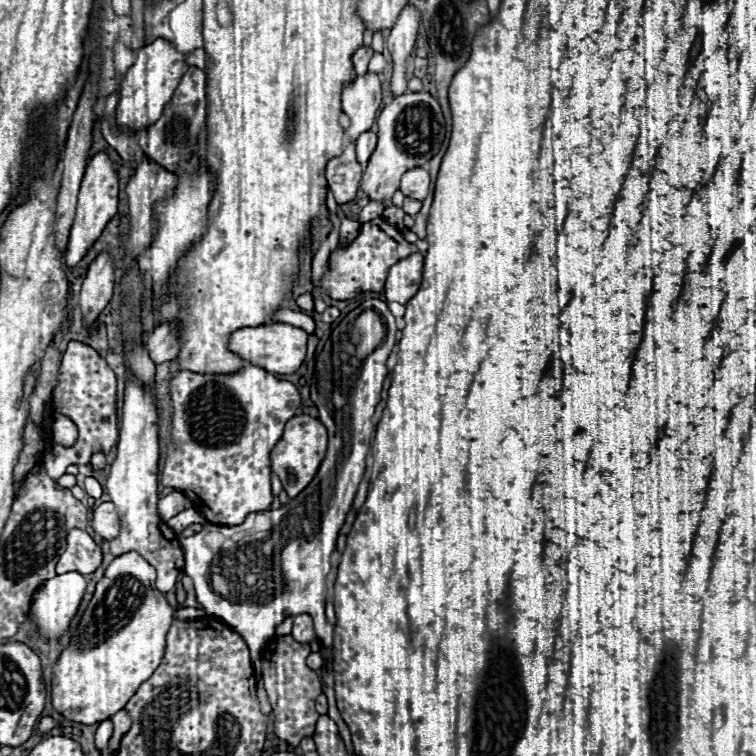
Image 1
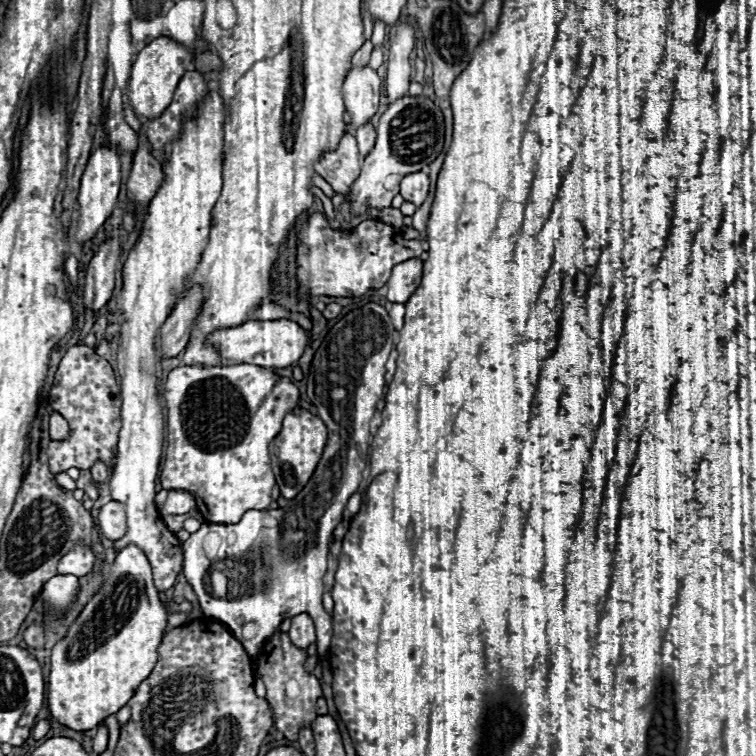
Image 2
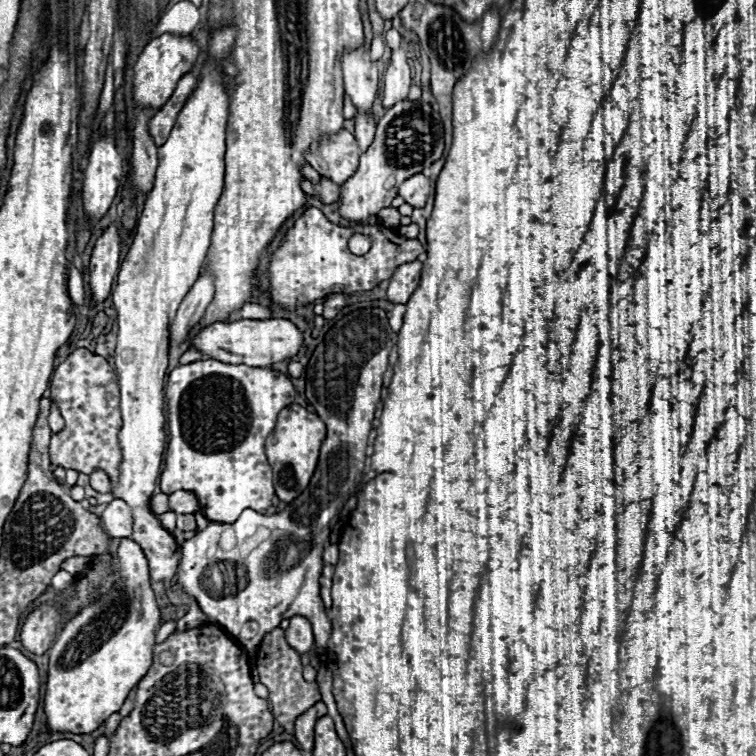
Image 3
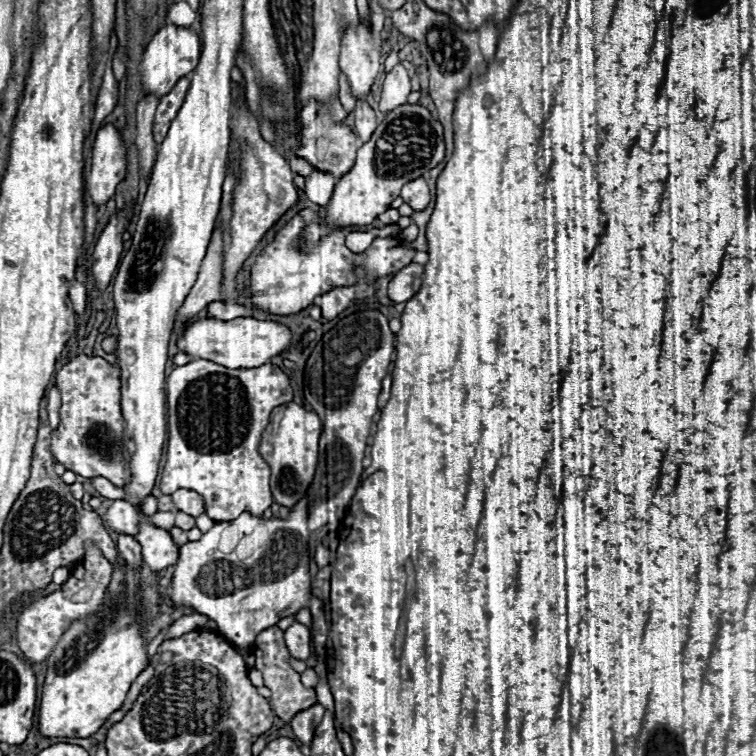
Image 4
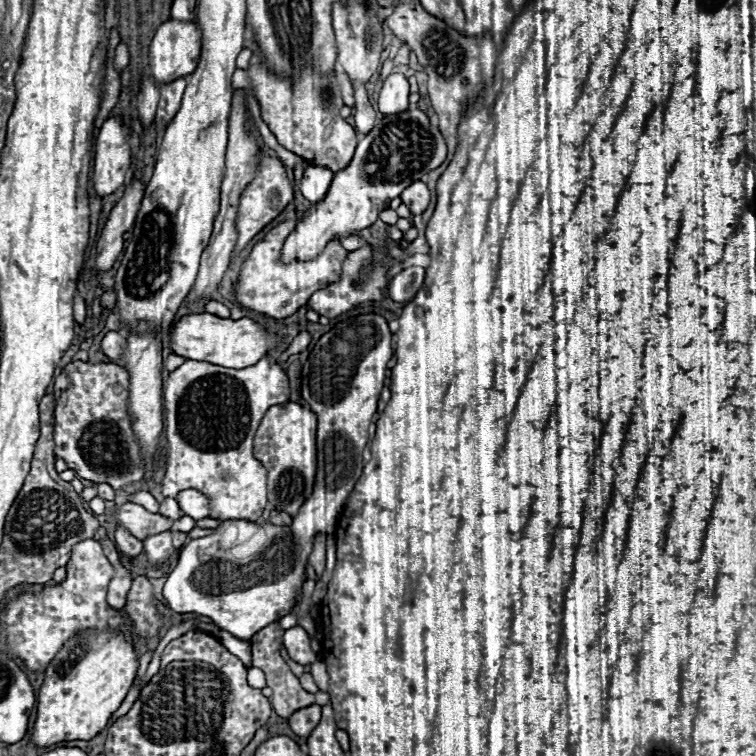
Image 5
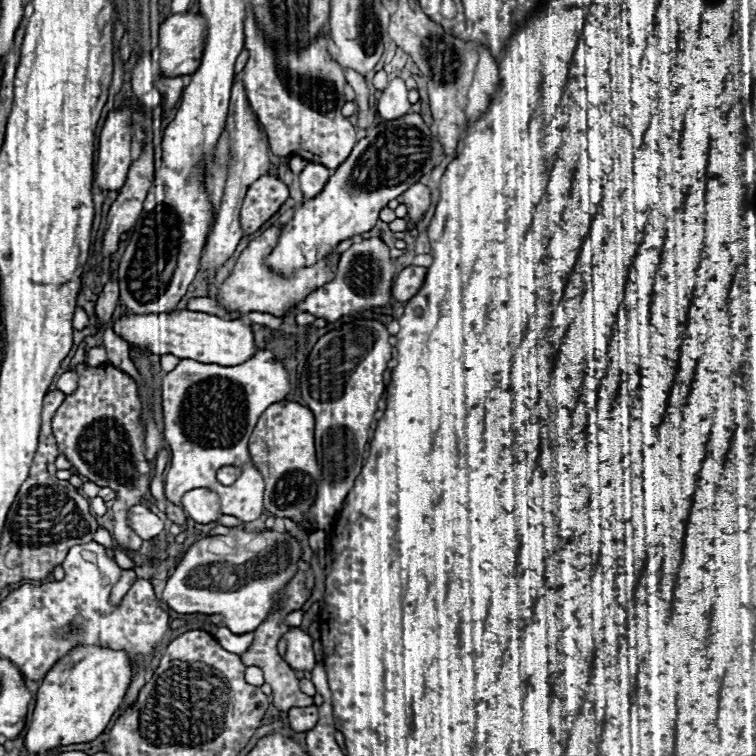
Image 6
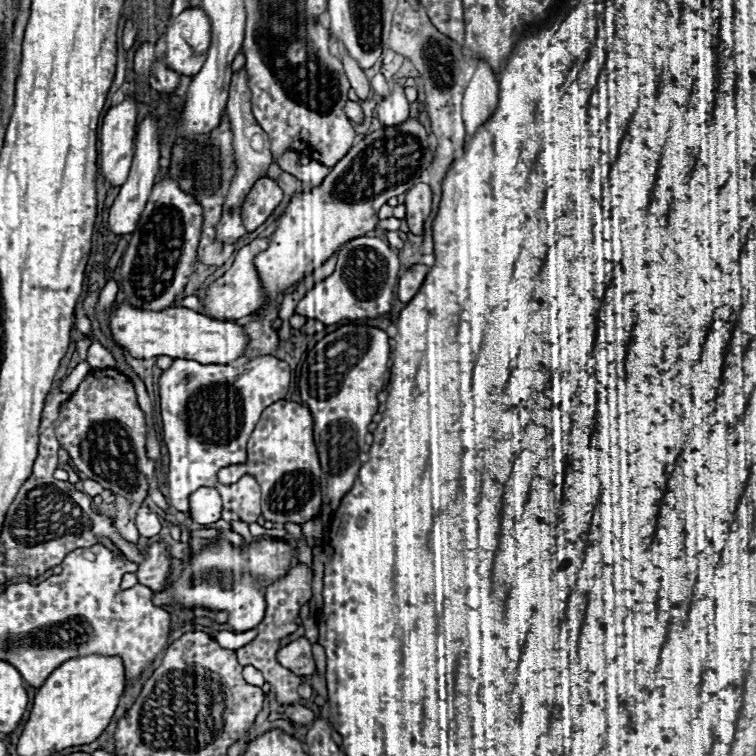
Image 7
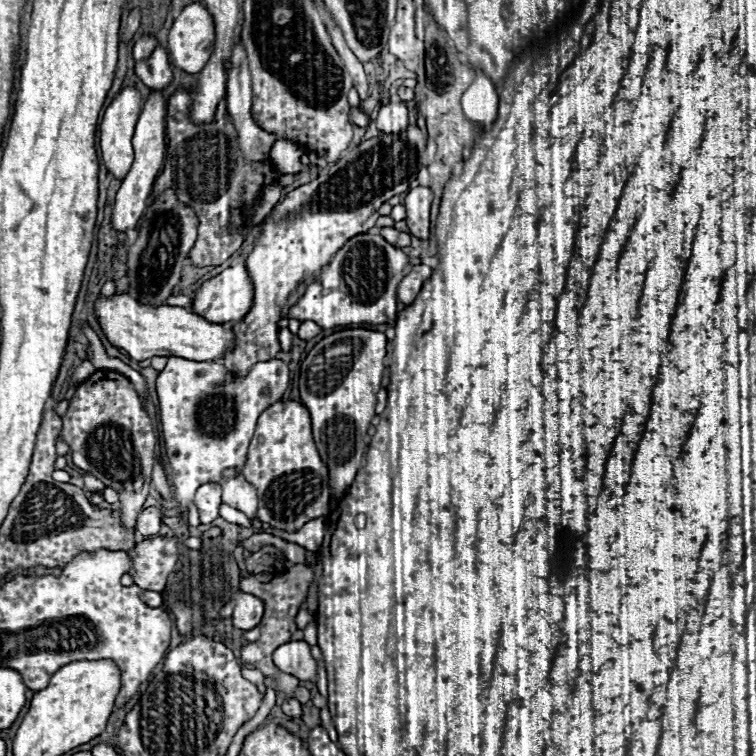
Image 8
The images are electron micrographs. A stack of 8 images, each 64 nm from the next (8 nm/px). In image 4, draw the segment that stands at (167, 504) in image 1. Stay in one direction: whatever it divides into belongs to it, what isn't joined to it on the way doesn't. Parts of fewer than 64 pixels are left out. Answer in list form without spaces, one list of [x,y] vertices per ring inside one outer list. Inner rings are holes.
[[[176,490],[176,494],[172,494],[172,500],[178,512],[190,514],[190,516],[204,514],[204,502],[200,502],[200,494],[192,490]]]

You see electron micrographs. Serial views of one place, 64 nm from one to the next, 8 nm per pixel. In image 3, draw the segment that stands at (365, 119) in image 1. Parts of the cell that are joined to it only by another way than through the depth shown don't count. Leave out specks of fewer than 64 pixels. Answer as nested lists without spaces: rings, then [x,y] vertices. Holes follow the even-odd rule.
[[[364,46],[342,56],[342,72],[346,94],[350,96],[356,112],[370,112],[378,96],[378,68],[370,62]]]

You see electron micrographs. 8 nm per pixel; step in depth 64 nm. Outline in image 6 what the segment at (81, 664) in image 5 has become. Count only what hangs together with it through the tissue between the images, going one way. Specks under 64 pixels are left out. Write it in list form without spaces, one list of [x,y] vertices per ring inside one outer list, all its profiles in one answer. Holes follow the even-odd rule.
[[[74,646],[44,676],[36,696],[36,708],[24,738],[28,752],[42,754],[56,746],[92,742],[108,726],[124,700],[132,680],[132,664],[126,650],[102,646]]]

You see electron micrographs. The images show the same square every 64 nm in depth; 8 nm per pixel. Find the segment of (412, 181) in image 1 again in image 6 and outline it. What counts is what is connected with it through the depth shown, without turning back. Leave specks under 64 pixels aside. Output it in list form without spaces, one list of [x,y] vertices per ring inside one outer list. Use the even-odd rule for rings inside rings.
[[[418,182],[418,184],[410,186],[402,196],[404,196],[404,204],[408,206],[408,220],[418,222],[424,216],[424,212],[430,208],[430,190],[428,190],[428,186]]]

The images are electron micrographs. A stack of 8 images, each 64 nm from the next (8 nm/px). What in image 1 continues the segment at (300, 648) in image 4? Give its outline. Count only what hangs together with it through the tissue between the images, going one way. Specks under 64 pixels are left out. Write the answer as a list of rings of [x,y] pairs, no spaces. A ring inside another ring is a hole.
[[[298,614],[294,616],[294,626],[292,626],[292,636],[298,642],[312,642],[316,638],[314,634],[314,626],[312,626],[312,618],[308,614]]]

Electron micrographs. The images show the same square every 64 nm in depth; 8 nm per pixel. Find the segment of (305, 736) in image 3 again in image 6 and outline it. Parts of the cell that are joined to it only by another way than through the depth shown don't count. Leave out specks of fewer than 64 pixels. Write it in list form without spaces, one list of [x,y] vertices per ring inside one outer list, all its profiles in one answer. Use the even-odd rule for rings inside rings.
[[[306,706],[306,708],[292,708],[288,712],[288,722],[294,732],[308,732],[318,722],[318,706]]]

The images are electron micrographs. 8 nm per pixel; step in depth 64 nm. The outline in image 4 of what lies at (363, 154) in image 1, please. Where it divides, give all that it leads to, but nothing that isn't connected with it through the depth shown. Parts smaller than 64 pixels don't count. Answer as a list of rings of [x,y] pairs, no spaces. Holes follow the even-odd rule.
[[[356,102],[356,110],[354,110],[354,116],[356,116],[356,126],[354,126],[354,134],[360,138],[360,142],[368,142],[372,132],[376,130],[376,114],[374,110],[368,106],[368,102]]]

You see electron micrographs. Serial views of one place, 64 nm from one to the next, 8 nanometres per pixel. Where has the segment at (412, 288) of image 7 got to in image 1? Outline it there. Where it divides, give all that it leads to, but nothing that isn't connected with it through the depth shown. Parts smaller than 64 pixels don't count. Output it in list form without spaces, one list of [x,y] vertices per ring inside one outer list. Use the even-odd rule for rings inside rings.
[[[416,252],[390,268],[386,280],[386,300],[406,304],[420,288],[422,282],[422,252]]]

